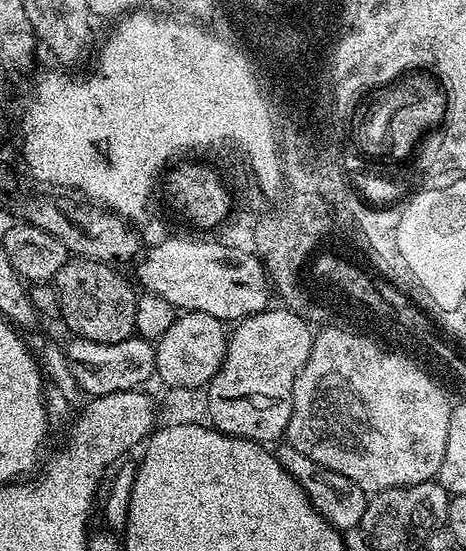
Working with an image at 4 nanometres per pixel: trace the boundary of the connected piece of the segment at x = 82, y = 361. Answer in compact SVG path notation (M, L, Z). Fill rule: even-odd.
M80 337L70 338L63 350L75 381L86 396L96 397L120 391L136 391L157 374L157 348L150 340L134 337L118 343L96 343Z

